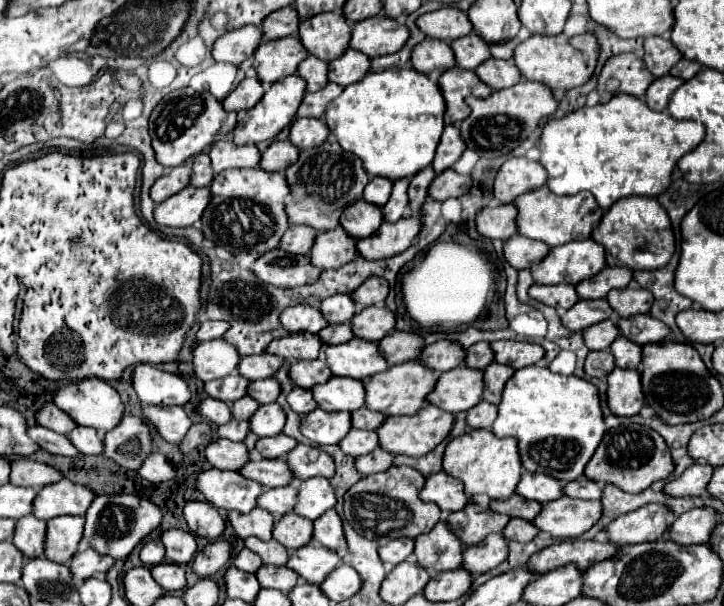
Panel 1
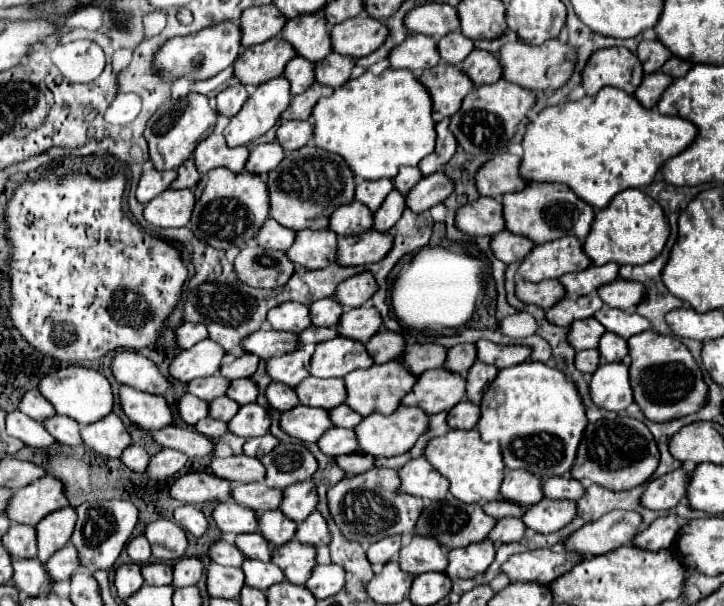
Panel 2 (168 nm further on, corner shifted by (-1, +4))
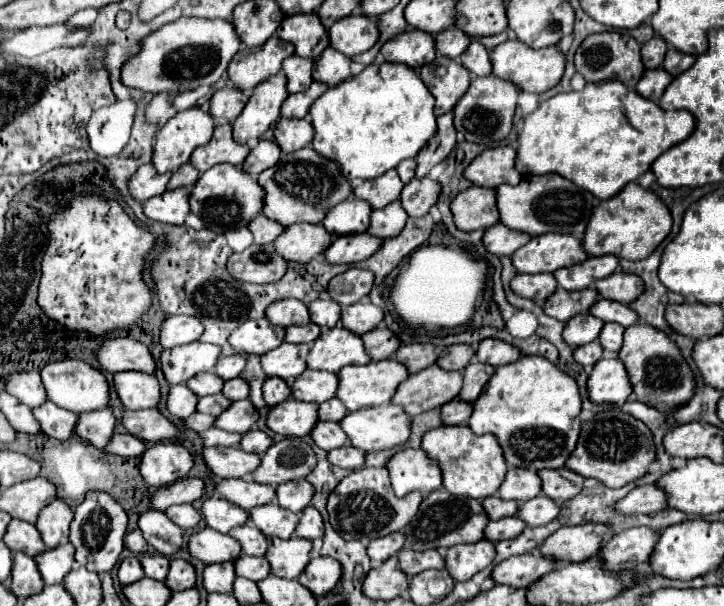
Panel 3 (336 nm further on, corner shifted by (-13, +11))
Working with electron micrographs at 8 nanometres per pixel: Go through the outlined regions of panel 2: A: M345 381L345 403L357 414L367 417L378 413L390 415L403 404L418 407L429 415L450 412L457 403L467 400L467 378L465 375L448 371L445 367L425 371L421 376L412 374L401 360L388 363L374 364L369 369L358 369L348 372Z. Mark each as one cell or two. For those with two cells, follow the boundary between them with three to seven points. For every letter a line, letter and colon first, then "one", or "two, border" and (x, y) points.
A: two, border (418, 376), (412, 388), (401, 399), (403, 403)

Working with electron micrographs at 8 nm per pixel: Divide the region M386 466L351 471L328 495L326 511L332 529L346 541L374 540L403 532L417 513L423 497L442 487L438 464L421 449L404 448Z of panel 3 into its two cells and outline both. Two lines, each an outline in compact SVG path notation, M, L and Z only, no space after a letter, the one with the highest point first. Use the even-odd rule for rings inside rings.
M404 448L388 460L386 468L396 496L417 491L426 497L442 487L442 473L438 464L421 449Z
M362 467L351 471L328 495L326 511L332 529L346 541L360 541L362 538L374 540L403 532L410 520L417 513L423 495L413 491L405 496L396 496L390 483L388 469L382 467Z

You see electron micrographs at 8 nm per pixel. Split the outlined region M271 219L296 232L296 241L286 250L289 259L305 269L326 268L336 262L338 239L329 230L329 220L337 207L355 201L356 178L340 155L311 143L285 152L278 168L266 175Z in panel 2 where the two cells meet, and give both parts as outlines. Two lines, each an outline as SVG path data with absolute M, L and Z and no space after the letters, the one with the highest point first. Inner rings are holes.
M311 143L285 152L278 168L266 175L271 219L294 232L329 228L329 220L337 207L355 201L356 178L352 168L340 155Z
M329 228L297 231L296 241L285 253L305 269L326 268L336 262L338 239L339 235Z

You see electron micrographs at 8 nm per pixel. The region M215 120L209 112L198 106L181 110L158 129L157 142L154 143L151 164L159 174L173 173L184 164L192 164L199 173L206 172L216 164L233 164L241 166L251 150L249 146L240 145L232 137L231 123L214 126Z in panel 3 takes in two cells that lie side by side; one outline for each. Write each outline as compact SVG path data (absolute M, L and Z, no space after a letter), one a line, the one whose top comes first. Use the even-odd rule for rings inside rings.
M198 106L181 110L158 129L157 142L154 143L151 164L159 174L173 173L180 166L189 163L194 149L207 144L214 133L214 124L209 112L204 112Z
M231 123L214 127L214 133L207 144L194 149L189 164L194 165L199 173L206 172L216 164L233 164L241 166L251 150L249 146L240 145L232 137Z

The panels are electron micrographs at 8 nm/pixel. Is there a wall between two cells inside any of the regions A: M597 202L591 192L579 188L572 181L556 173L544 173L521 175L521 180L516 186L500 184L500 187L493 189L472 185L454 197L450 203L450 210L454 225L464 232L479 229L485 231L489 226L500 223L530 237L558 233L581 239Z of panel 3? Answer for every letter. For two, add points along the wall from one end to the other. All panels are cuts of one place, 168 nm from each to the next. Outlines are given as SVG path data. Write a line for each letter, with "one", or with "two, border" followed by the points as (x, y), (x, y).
A: two, border (495, 189), (495, 208), (499, 222)

